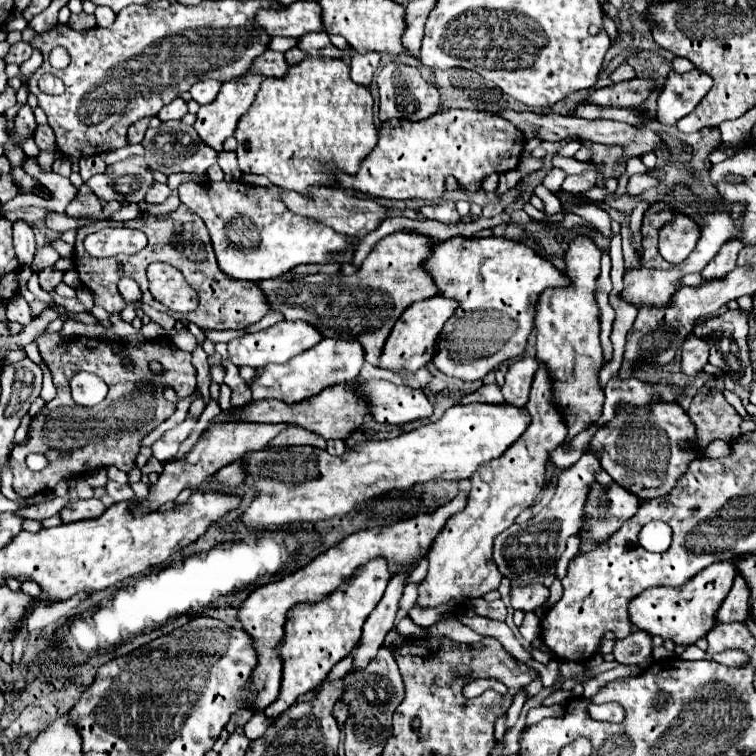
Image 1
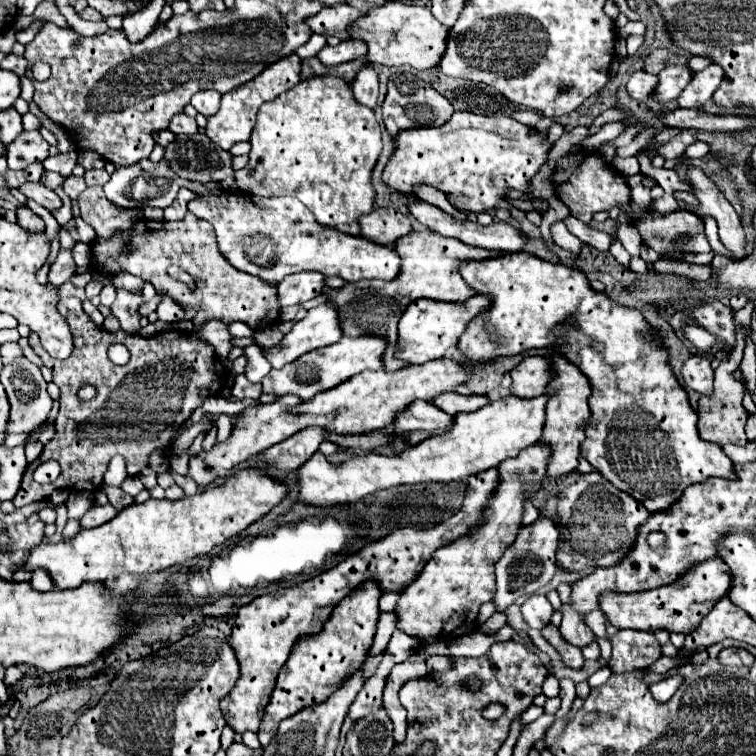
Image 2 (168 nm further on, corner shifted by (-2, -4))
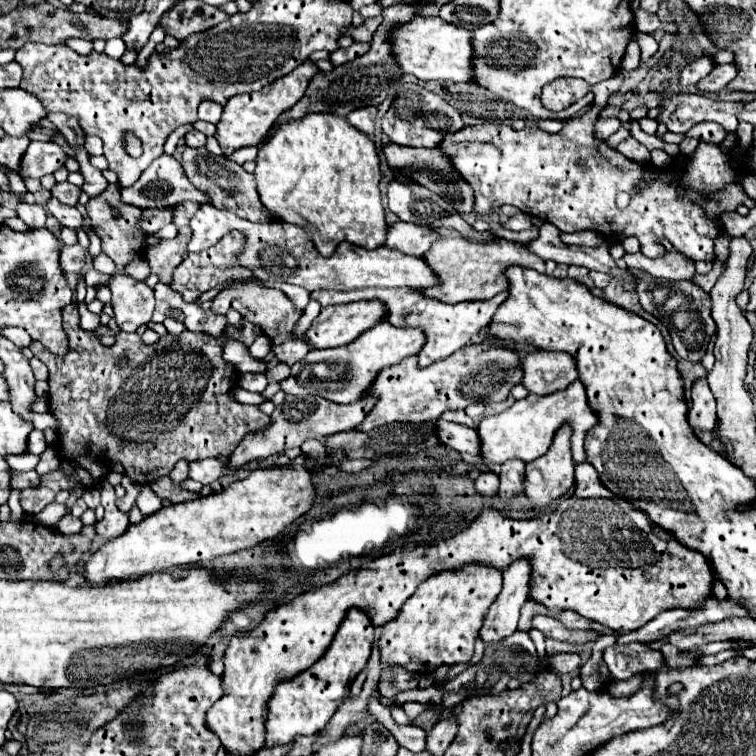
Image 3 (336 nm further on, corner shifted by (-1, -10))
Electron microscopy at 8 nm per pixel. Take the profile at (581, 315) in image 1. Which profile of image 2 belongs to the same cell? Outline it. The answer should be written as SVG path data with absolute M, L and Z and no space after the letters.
M553 355L553 365L555 365L555 377L547 385L549 403L541 443L551 449L551 457L547 459L547 477L561 477L577 469L579 445L585 439L585 421L589 419L587 399L591 395L591 385L589 379L575 365L569 365L569 361L565 361L563 357Z

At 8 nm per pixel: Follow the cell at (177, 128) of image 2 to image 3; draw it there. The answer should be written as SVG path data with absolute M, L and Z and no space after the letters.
M192 129L192 131L188 131L188 133L184 135L184 141L186 141L186 145L190 145L190 147L204 147L206 135L200 133L200 131L196 131L196 129Z

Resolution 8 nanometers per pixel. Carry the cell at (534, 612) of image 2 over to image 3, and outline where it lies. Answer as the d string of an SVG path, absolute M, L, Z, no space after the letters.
M536 615L536 617L532 619L532 627L538 629L538 631L542 631L546 637L554 637L554 639L562 639L562 641L584 643L584 641L596 639L596 635L592 635L592 633L566 629L558 619L554 619L554 617L546 617L546 615Z

